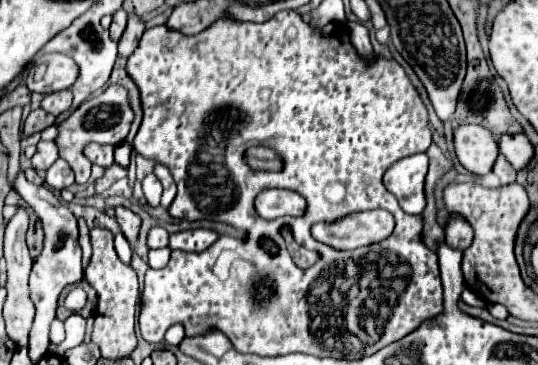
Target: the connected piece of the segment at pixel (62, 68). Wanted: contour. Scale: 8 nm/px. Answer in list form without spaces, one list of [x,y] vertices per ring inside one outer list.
[[[43,54],[35,60],[25,84],[31,92],[61,92],[69,90],[79,78],[77,64],[63,54]]]

